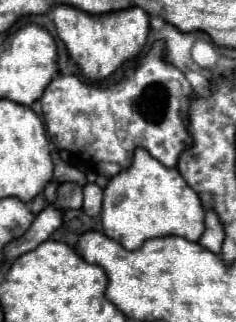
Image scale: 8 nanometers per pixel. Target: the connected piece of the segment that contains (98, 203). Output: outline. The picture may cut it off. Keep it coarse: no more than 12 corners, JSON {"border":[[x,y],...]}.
{"border":[[97,184],[83,188],[83,210],[99,216],[103,206],[103,190]]}

